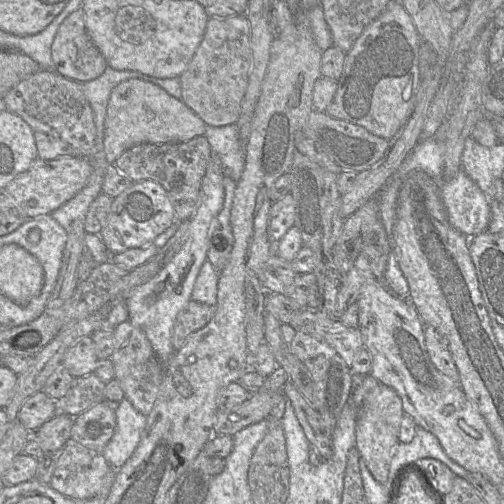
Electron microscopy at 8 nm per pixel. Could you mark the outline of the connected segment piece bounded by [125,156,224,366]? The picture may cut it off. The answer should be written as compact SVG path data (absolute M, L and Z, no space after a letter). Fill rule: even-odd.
M213 156L201 182L199 207L189 219L185 243L155 276L133 289L125 299L129 321L145 333L155 354L164 366L176 352L172 345L172 330L176 316L191 300L195 280L201 266L207 261L210 232L224 203L223 178L222 166Z

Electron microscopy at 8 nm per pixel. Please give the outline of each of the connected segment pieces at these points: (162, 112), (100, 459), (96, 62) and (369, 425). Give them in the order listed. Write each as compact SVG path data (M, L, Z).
M132 78L119 83L111 92L105 120L103 155L108 164L132 146L151 143L186 142L203 136L206 124L182 100L174 98L151 82Z
M69 439L61 450L49 485L69 498L84 501L98 494L108 494L108 489L114 479L114 471L102 453L95 452L77 441Z
M82 8L72 12L60 25L51 47L54 70L60 75L77 81L88 82L101 76L108 64L87 33L85 13Z
M378 384L366 394L358 410L355 426L356 447L378 482L385 483L389 478L390 463L400 443L398 435L404 415L402 401L397 392L383 384Z

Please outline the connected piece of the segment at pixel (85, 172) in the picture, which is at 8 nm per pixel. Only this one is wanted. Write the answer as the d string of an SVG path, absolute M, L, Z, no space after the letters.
M60 156L52 160L37 158L30 168L10 181L4 190L28 219L51 214L72 199L87 184L93 166L89 158Z

